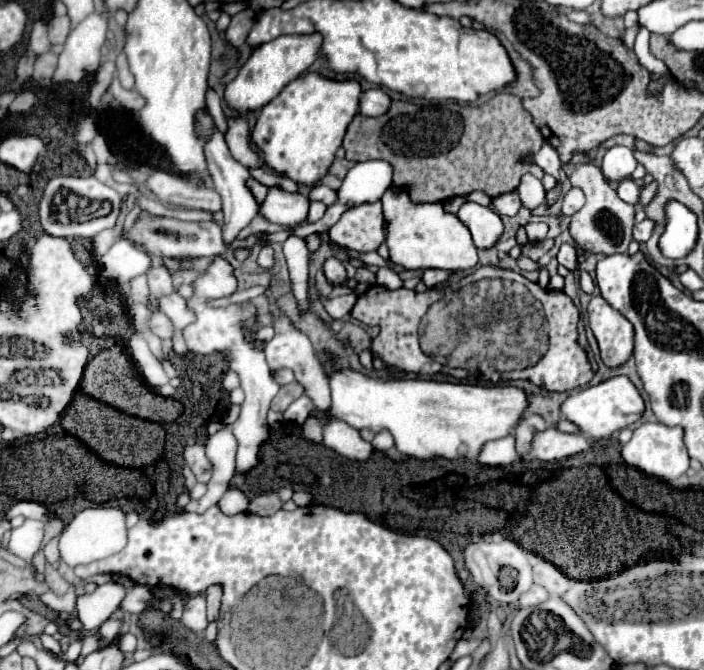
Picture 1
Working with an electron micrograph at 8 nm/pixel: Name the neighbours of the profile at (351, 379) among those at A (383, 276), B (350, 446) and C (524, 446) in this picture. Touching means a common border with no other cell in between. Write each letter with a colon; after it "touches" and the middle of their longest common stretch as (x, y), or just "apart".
A: apart
B: touches (345, 422)
C: touches (519, 420)

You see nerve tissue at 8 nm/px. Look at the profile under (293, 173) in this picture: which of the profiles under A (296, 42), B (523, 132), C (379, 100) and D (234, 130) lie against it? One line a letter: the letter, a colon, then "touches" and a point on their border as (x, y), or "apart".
A: touches (279, 92)
B: touches (347, 128)
C: touches (359, 102)
D: touches (257, 149)

